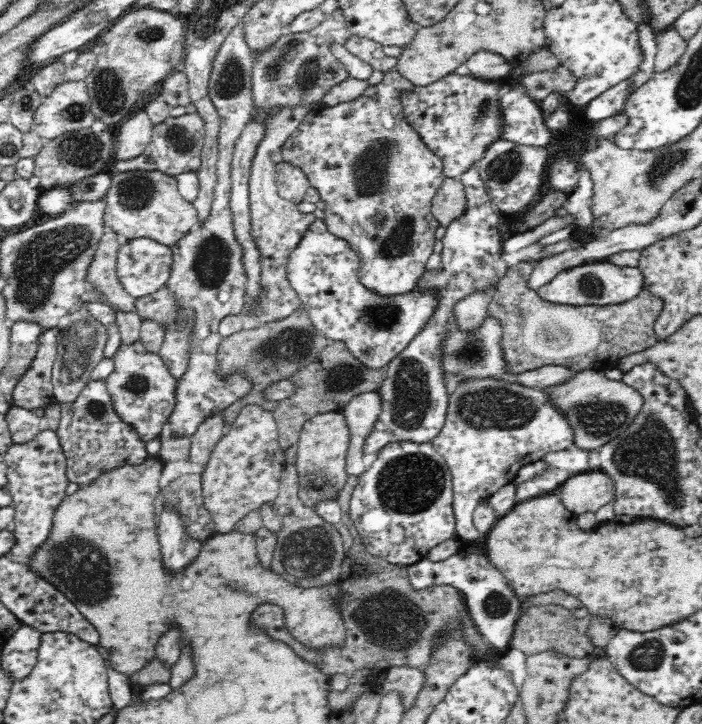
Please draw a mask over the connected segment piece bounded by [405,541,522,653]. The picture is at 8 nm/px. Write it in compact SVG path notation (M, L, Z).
M483 541L478 542L478 548L474 552L456 551L452 558L443 559L442 562L430 562L430 559L423 558L420 562L405 567L405 571L414 591L434 585L454 586L462 593L466 611L482 635L482 640L500 653L509 648L509 638L512 637L514 625L520 616L522 600L510 589L500 571L487 558Z

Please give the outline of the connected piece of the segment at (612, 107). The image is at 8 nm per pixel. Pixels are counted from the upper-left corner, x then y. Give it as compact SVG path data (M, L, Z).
M625 80L612 86L606 92L602 92L601 96L594 98L587 104L583 119L587 122L593 122L602 119L609 120L614 115L620 115L624 110L628 96L630 96L632 86L634 86L632 80Z

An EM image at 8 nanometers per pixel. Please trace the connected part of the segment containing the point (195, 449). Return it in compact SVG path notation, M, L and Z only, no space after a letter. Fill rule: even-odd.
M220 413L210 416L210 418L202 422L196 432L191 434L188 461L206 469L215 447L218 442L222 441L227 429L228 426L225 425Z

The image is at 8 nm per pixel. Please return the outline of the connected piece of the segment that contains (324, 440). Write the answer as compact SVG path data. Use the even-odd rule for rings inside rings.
M340 411L325 412L314 415L309 418L300 429L299 441L297 442L297 461L295 466L300 476L300 488L298 496L300 502L305 506L314 508L320 500L326 500L326 495L331 496L331 500L336 500L335 492L346 486L346 469L344 469L344 460L346 460L346 448L350 440L349 430L344 420L344 415Z

